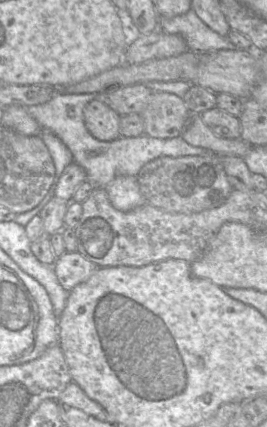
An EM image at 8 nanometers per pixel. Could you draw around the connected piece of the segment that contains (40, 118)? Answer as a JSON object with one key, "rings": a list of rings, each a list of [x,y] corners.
{"rings":[[[58,90],[50,101],[26,107],[42,129],[50,130],[65,143],[72,152],[74,162],[85,169],[87,181],[94,187],[105,188],[118,176],[137,176],[146,163],[162,156],[199,156],[212,153],[208,149],[188,144],[181,136],[160,139],[142,134],[137,137],[120,136],[114,141],[100,141],[87,130],[83,115],[84,107],[96,97],[97,93],[68,94]]]}

